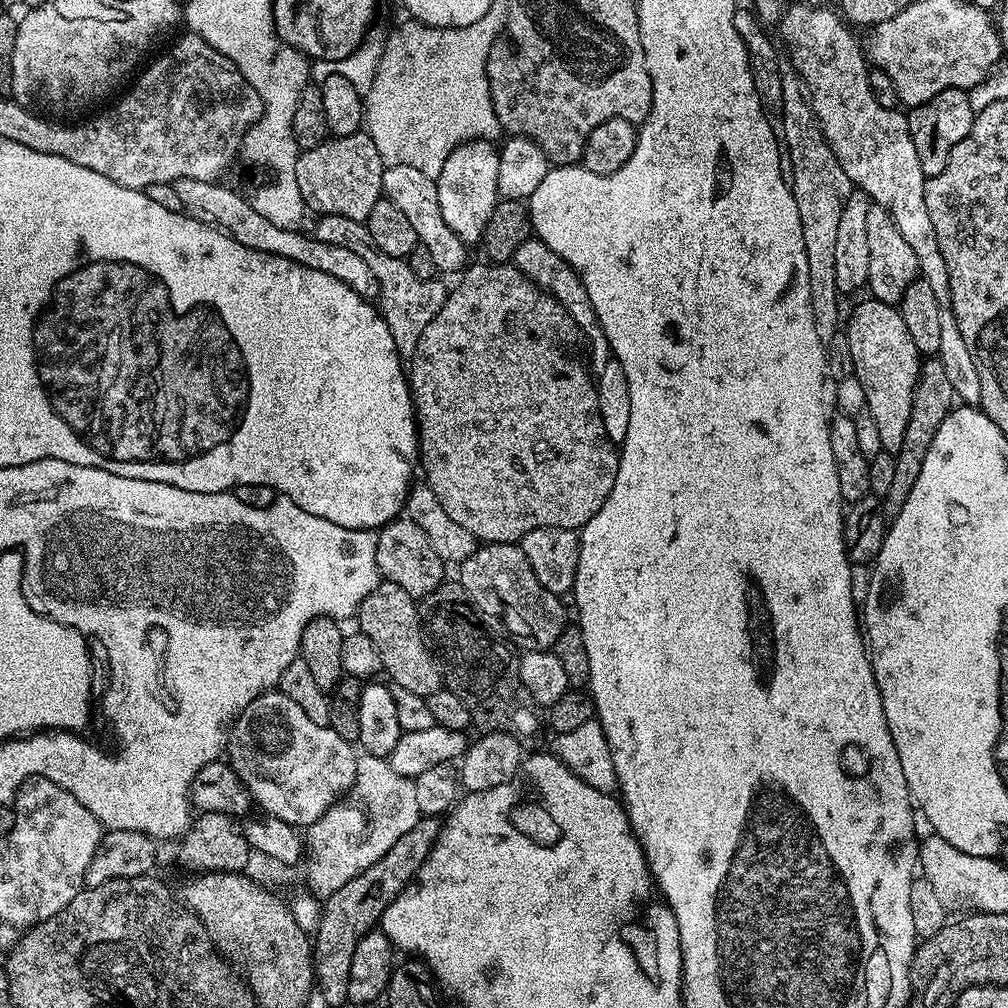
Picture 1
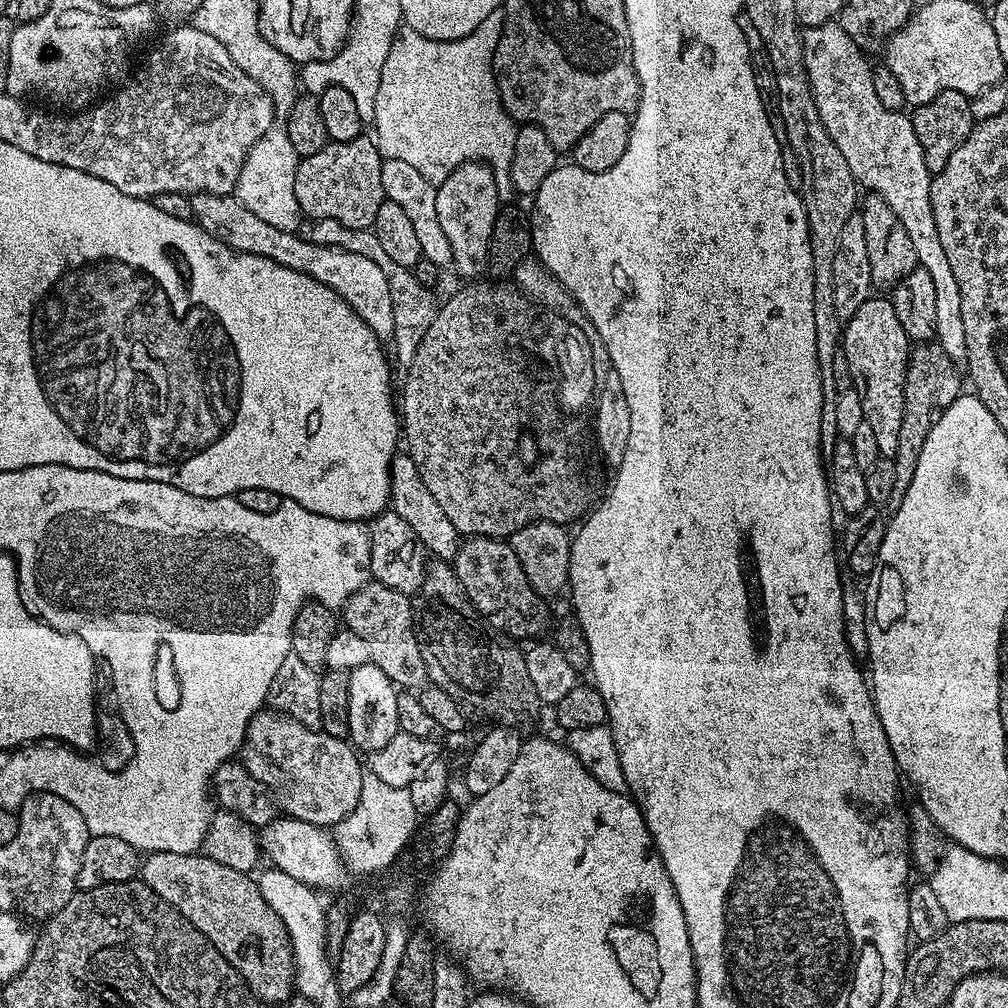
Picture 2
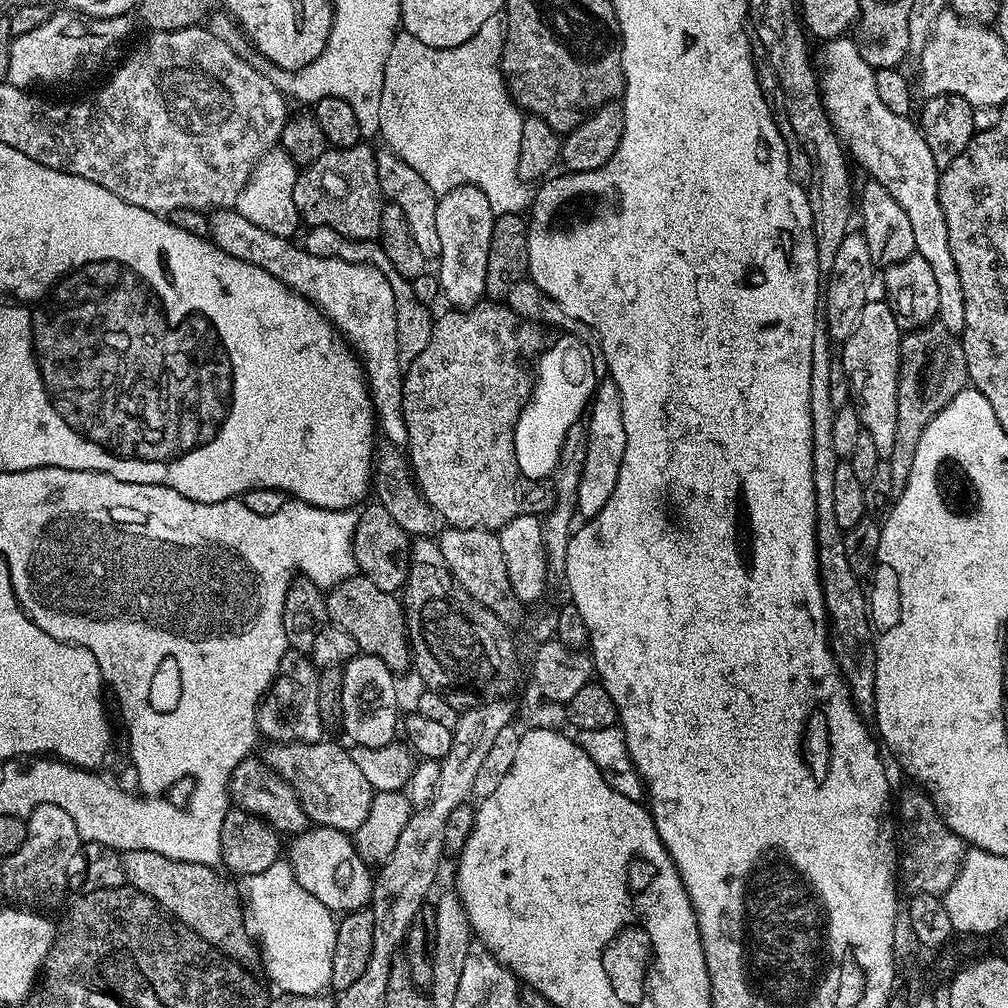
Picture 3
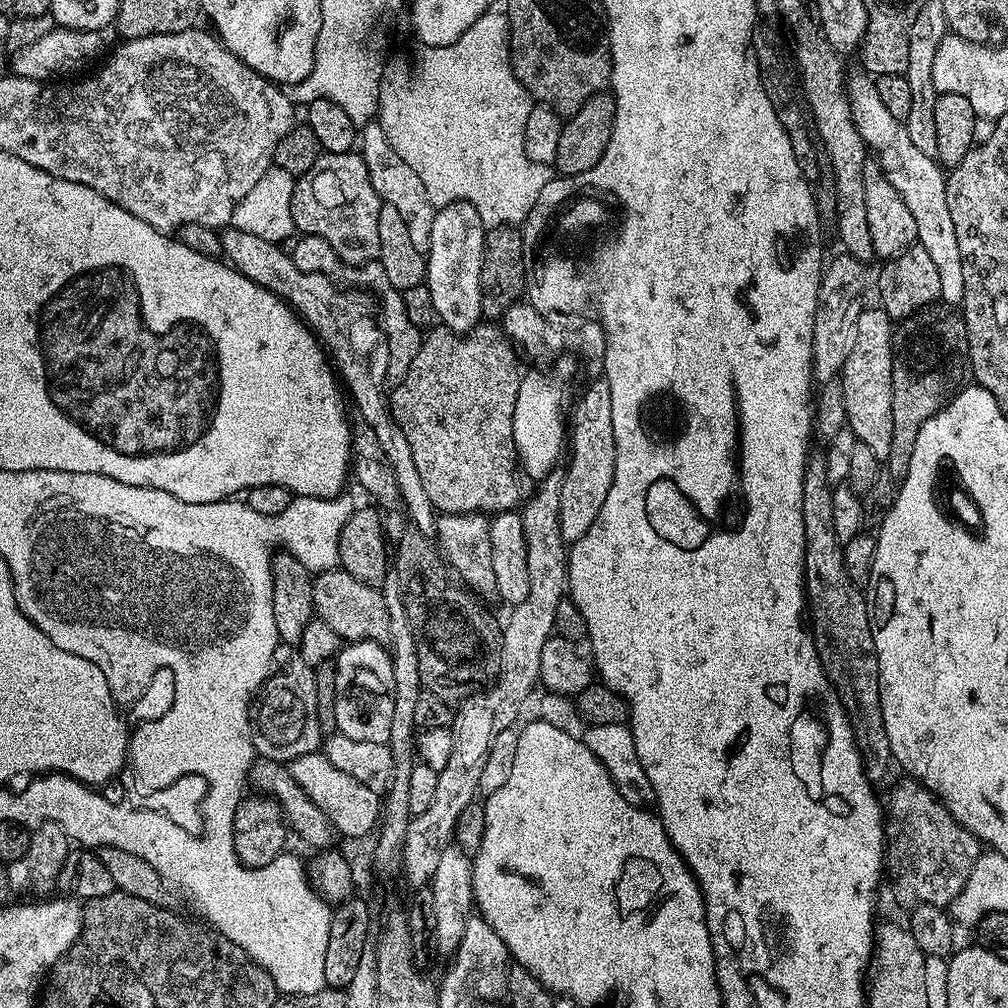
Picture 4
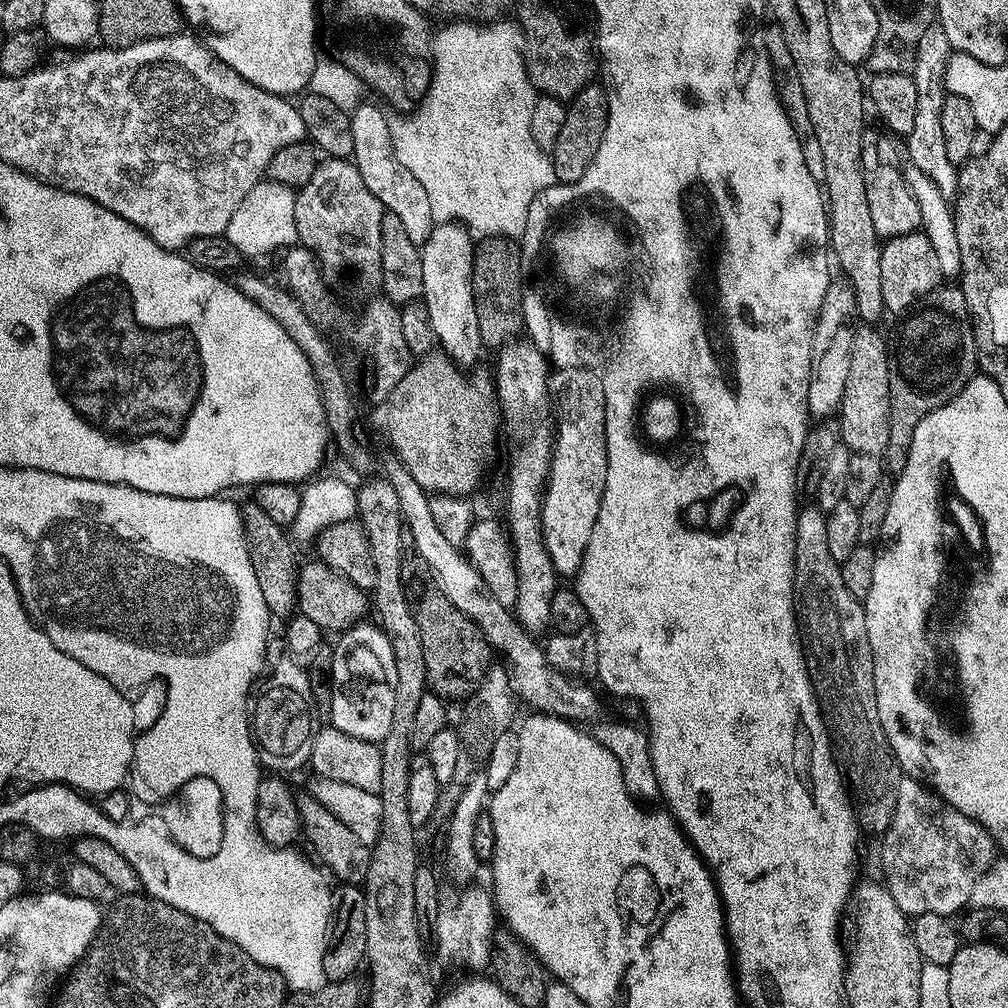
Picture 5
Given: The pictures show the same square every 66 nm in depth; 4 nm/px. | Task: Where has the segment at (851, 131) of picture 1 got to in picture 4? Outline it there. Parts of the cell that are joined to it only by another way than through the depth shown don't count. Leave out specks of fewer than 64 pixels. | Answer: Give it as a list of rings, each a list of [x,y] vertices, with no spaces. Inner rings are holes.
[[[863,70],[857,72],[857,76],[849,75],[846,80],[854,126],[858,126],[858,134],[864,140],[864,145],[879,160],[886,178],[890,178],[890,184],[898,190],[898,194],[902,194],[910,214],[914,214],[918,244],[930,254],[938,270],[941,286],[939,299],[948,306],[963,305],[966,278],[962,274],[962,254],[954,234],[954,221],[950,219],[950,206],[946,206],[945,169],[933,157],[922,154],[914,142],[910,142],[910,134],[904,129],[902,121],[894,118],[894,114],[886,110],[882,98],[878,98],[875,79]]]

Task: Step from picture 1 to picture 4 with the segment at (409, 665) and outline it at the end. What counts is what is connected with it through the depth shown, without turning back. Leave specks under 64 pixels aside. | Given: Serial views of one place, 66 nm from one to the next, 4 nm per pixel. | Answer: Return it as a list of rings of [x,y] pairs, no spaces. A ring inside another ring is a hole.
[[[339,566],[329,568],[313,579],[312,601],[316,607],[315,619],[326,622],[326,626],[330,626],[339,634],[341,641],[384,642],[389,639],[390,614],[386,610],[383,591],[366,582],[358,582],[358,578],[354,578]]]

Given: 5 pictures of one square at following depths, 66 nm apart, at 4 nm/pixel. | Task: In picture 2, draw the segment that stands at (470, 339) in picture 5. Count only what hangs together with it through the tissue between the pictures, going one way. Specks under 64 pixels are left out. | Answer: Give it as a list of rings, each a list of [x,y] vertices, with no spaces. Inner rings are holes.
[[[479,162],[463,164],[455,168],[443,180],[436,190],[436,205],[438,206],[438,222],[442,222],[442,234],[446,234],[452,251],[451,267],[456,268],[464,278],[476,278],[479,272],[483,273],[488,266],[488,239],[494,230],[494,218],[502,207],[502,193],[496,189],[496,179],[492,177],[491,169]]]

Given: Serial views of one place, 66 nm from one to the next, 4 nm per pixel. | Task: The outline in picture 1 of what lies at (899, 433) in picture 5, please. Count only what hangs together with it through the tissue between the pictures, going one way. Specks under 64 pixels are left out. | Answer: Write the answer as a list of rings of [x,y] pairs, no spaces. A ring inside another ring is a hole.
[[[928,358],[920,365],[920,381],[916,384],[914,402],[910,410],[910,422],[906,422],[906,434],[902,434],[902,450],[894,453],[894,482],[888,493],[882,498],[885,517],[895,518],[902,506],[906,506],[906,498],[910,498],[910,490],[914,490],[914,482],[918,482],[918,474],[922,474],[922,462],[926,462],[926,450],[930,450],[930,442],[934,442],[934,434],[938,434],[938,426],[954,407],[956,395],[950,386],[950,378],[946,378],[946,370],[937,358]]]

